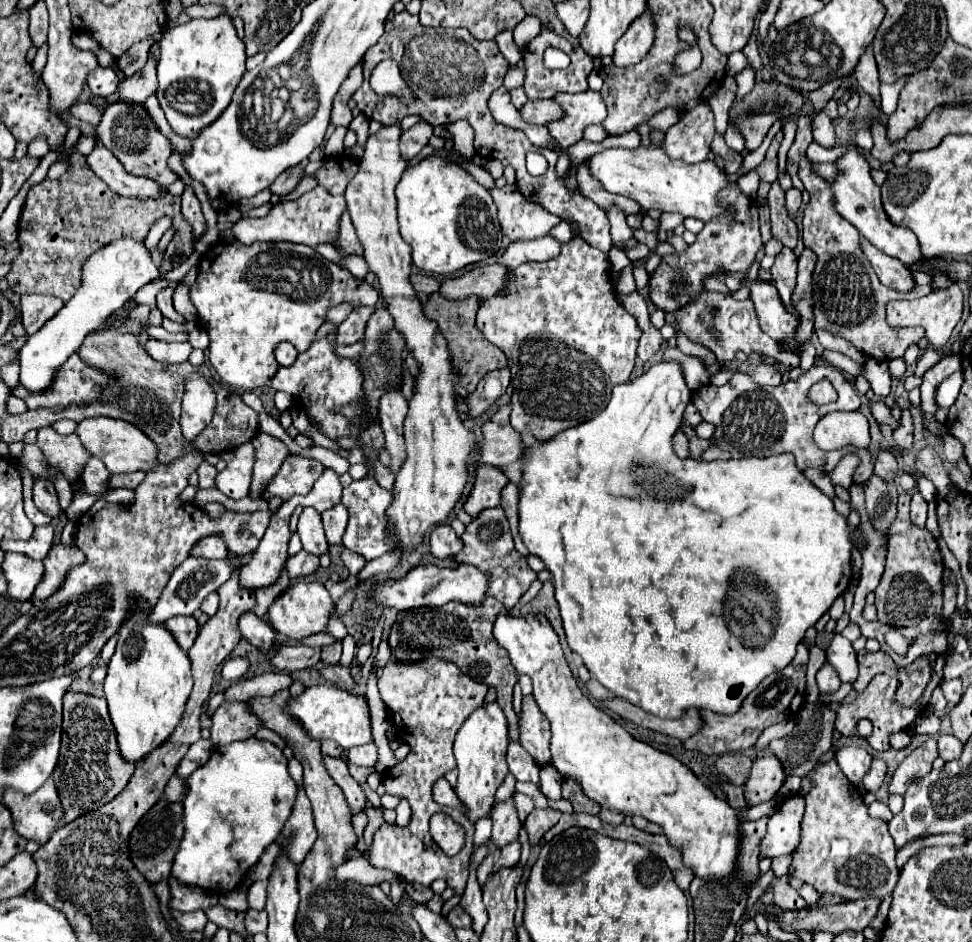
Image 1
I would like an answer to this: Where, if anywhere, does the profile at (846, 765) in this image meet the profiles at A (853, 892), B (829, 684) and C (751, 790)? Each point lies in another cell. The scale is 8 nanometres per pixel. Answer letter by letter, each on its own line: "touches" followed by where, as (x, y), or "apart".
A: touches (843, 772)
B: apart
C: apart

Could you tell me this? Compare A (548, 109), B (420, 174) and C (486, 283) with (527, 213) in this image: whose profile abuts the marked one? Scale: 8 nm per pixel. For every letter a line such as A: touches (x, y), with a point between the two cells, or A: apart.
A: apart
B: touches (496, 212)
C: apart

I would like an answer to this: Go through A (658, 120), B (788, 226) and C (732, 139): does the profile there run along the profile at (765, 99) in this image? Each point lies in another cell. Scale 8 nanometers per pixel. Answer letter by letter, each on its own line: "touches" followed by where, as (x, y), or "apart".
A: apart
B: apart
C: touches (740, 132)

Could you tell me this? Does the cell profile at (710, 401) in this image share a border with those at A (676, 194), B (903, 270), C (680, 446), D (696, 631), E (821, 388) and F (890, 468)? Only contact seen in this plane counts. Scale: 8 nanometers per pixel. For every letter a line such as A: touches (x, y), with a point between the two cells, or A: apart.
A: apart
B: apart
C: apart
D: touches (772, 455)
E: touches (832, 387)
F: touches (872, 464)

